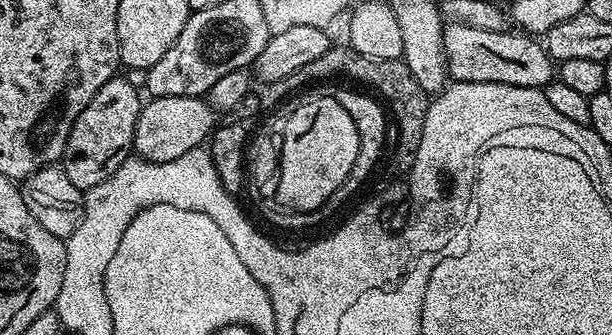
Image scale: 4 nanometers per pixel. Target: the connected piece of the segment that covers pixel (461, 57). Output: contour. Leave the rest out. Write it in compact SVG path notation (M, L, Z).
M447 22L442 28L444 35L444 53L446 54L446 70L449 78L456 83L503 83L517 87L545 88L556 75L556 63L551 59L545 46L529 33L515 33L513 30L489 31L488 29L472 29L463 23Z

